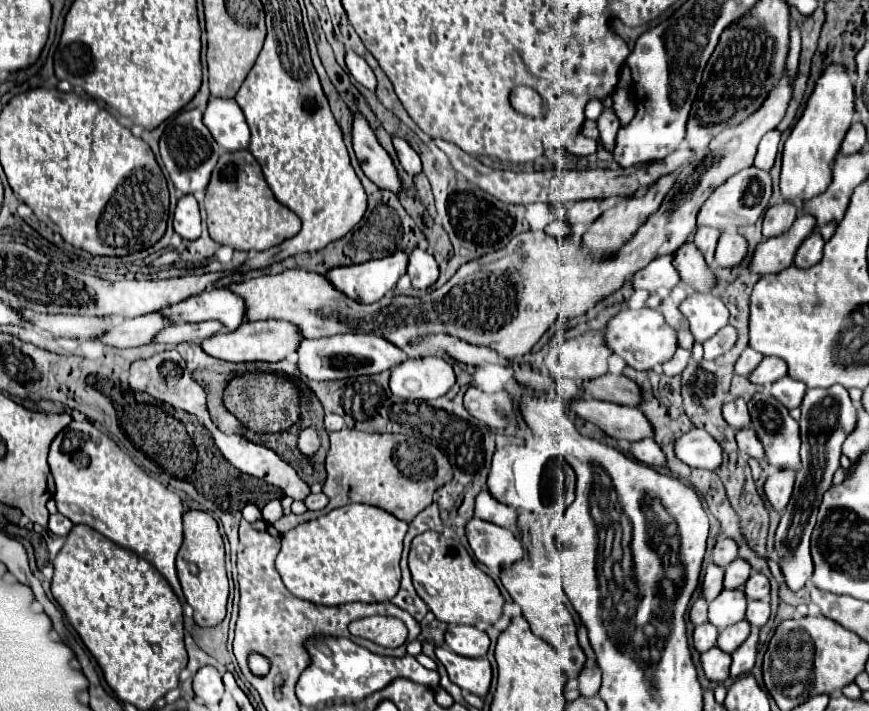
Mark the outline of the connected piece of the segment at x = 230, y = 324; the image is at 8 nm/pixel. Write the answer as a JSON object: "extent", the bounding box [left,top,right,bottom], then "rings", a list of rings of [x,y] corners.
{"extent":[162,287,246,331],"rings":[[[208,287],[204,293],[194,295],[178,305],[162,309],[164,315],[168,315],[174,323],[178,321],[190,321],[190,323],[200,323],[200,321],[210,321],[216,319],[228,327],[228,331],[236,331],[244,321],[246,305],[242,297],[236,297],[230,289],[216,289]]]}

